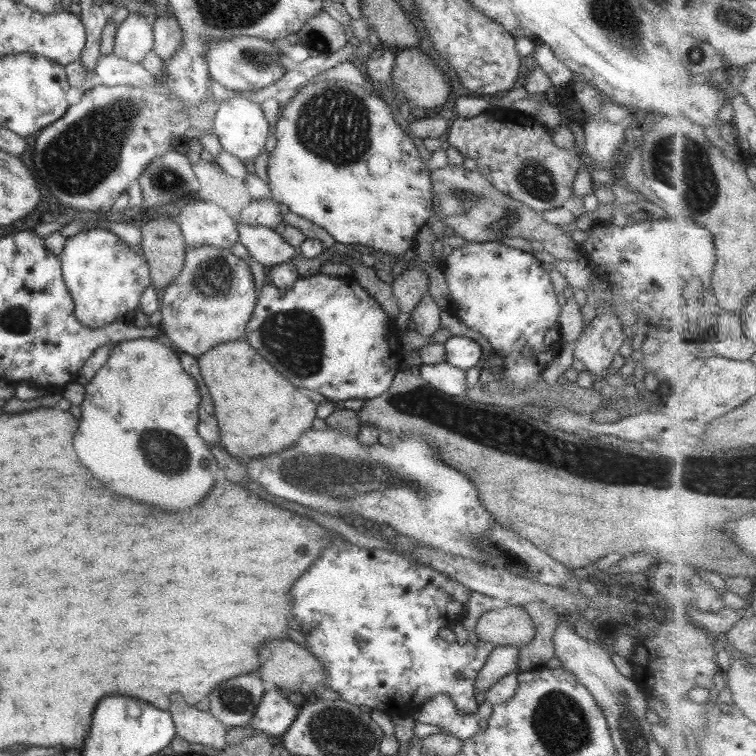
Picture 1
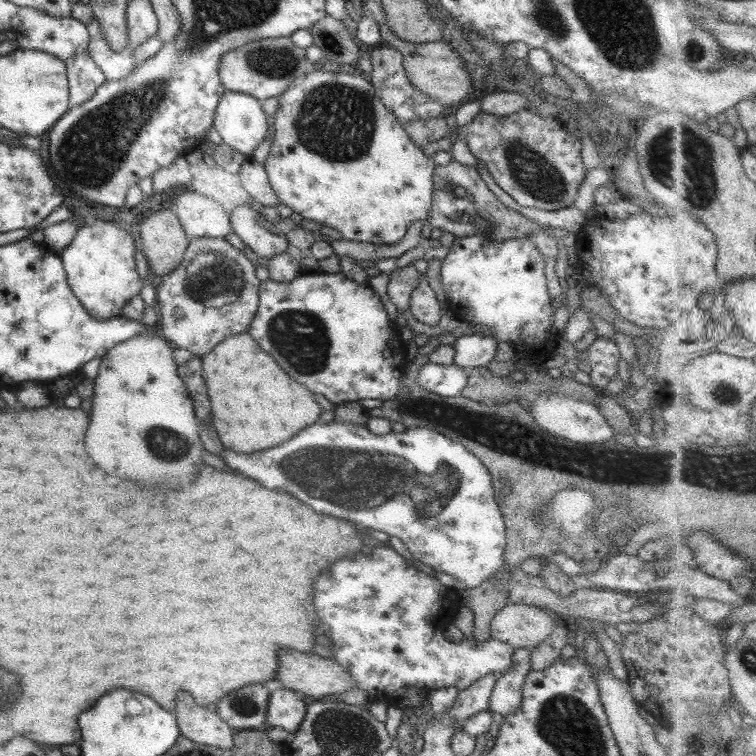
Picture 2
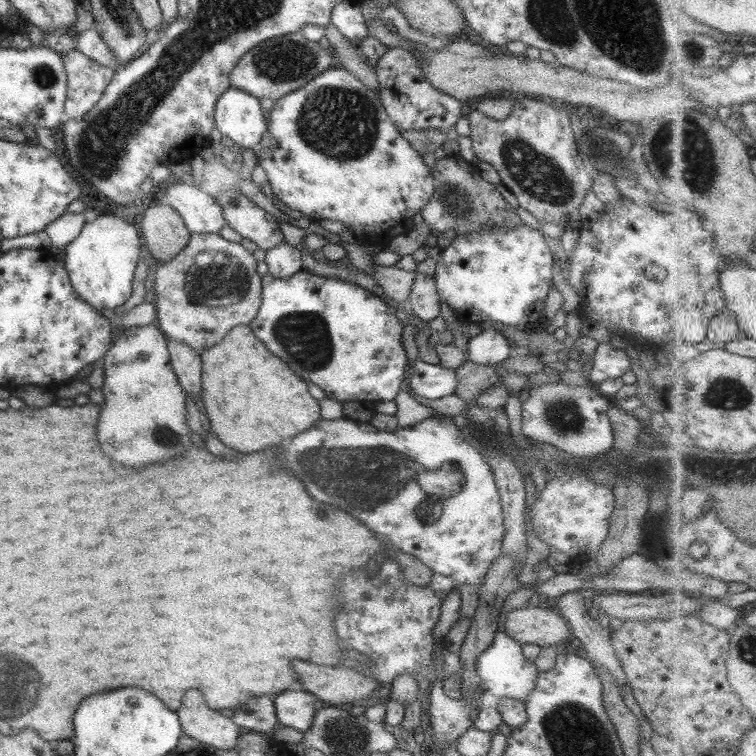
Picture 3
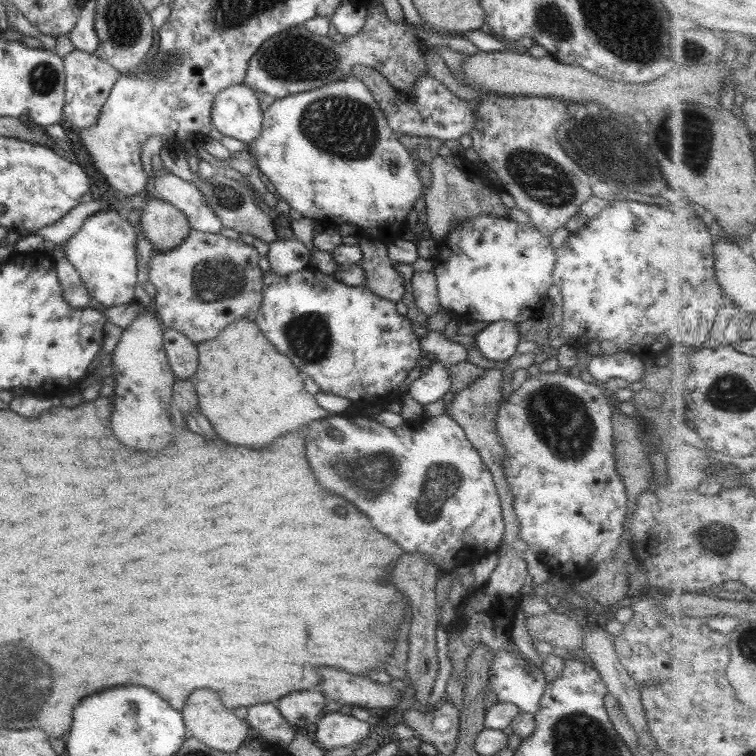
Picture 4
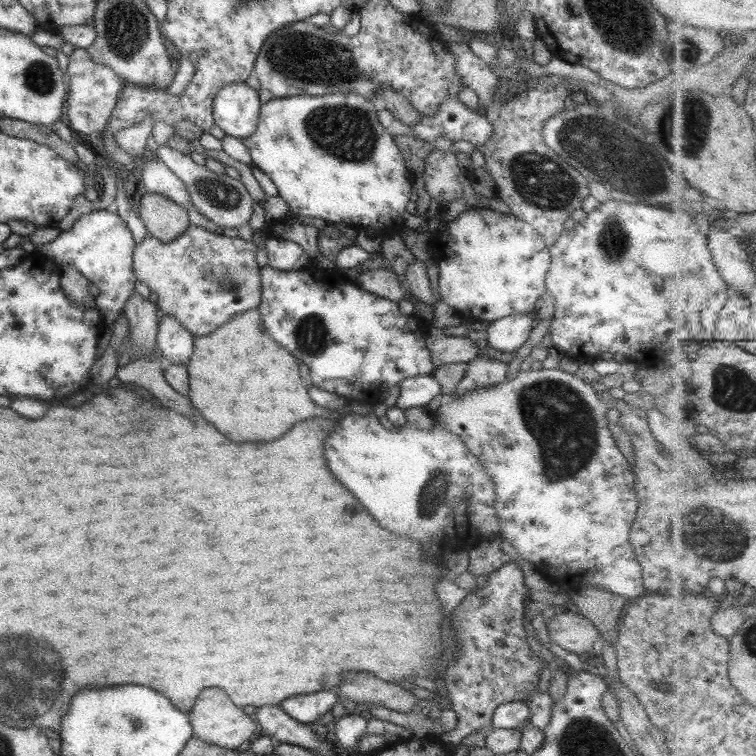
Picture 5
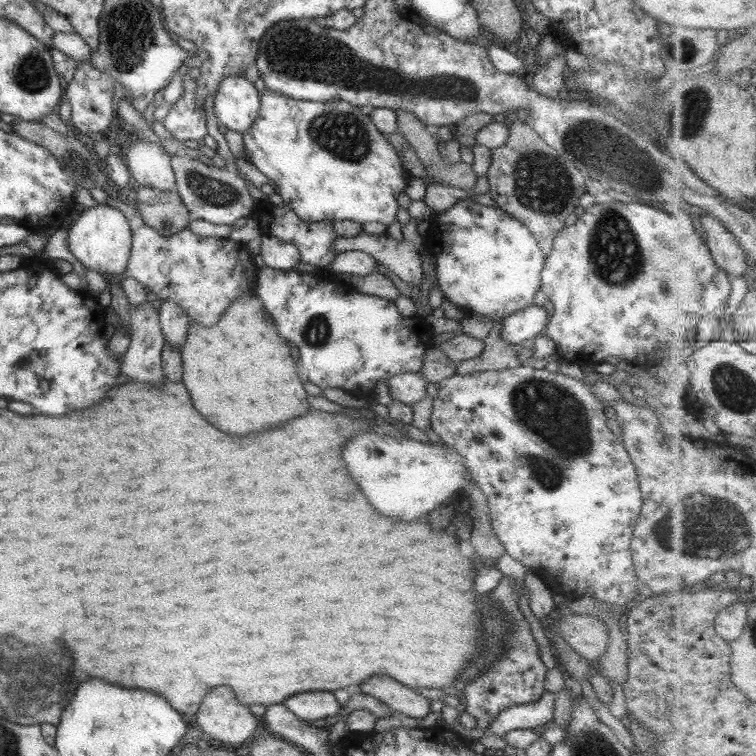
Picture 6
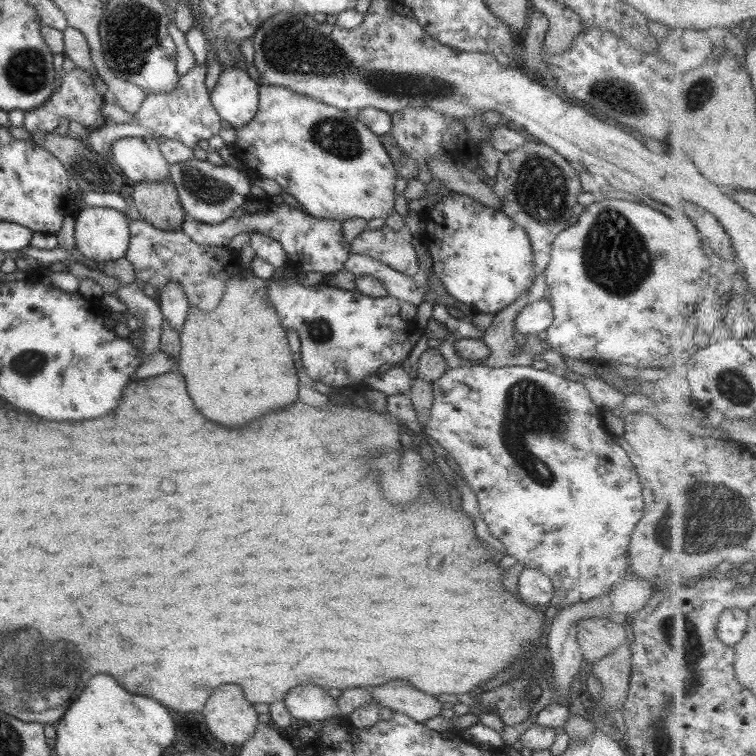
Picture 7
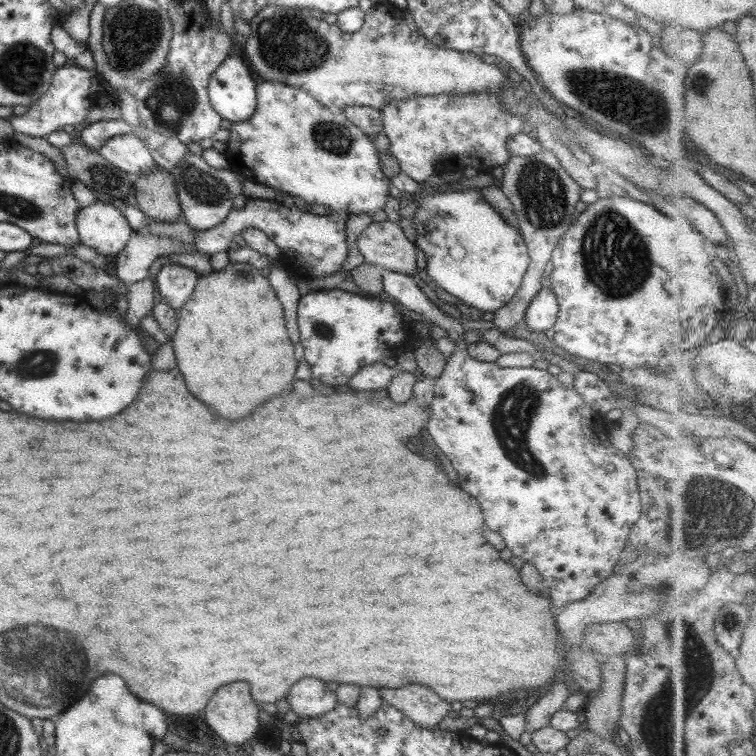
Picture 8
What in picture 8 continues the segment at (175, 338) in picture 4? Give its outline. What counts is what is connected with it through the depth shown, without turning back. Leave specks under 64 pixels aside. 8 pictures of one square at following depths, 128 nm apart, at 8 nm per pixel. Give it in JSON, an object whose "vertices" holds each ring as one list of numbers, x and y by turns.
{"vertices":[[164,258,159,261,154,277,159,296,178,313,194,291,199,275,189,267]]}

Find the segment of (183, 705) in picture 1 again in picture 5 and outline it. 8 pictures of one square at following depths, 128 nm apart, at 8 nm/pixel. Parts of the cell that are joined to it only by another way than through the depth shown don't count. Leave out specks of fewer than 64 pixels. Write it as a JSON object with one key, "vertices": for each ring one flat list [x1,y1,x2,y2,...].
{"vertices":[[219,688,201,690,195,698,195,704,188,710,188,721,191,725,193,736,207,744,215,744,227,750,240,750,241,744,247,744,251,734,255,732,255,721,252,716,243,713,242,709,233,706,227,694]]}

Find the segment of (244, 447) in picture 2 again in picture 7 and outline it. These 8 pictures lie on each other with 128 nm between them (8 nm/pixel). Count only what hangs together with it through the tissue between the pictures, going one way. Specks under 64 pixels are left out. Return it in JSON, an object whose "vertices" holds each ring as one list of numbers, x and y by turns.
{"vertices":[[245,243,239,253,241,273,225,283,219,304,213,310,205,311,189,307,178,333,180,350,177,371,185,378,187,394,207,420,223,426,245,424,253,418,259,418,259,414,265,414,267,410,293,404,297,398,298,377,295,376,291,352,287,348,286,329,281,326,274,307,268,301,266,280,255,277,249,267,249,262,256,256,255,251]]}

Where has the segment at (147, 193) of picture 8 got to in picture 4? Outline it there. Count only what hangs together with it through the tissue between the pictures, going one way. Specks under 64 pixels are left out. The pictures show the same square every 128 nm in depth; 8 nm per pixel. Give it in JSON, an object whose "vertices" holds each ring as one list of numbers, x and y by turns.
{"vertices":[[151,195,153,200,149,200,145,204,141,216,134,221,142,235,150,242,152,250,157,253,161,253,167,250,171,250,172,247,179,246,180,242,188,235,190,226,188,220,184,217,184,214,177,210,174,206,171,206,168,202,165,202,155,196]]}

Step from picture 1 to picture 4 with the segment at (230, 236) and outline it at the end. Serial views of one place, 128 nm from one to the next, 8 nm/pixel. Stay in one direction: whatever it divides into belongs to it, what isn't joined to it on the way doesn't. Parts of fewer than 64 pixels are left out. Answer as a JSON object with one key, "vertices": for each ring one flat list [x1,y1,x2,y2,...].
{"vertices":[[167,171,156,174,150,185,151,195,180,210,191,229,211,234,219,232,222,227,221,221,207,206,203,195,195,185]]}

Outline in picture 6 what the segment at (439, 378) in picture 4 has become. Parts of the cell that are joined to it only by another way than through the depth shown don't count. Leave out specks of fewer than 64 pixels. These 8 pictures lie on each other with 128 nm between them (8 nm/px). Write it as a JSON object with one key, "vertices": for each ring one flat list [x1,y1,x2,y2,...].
{"vertices":[[403,373,385,381,392,400,411,406,426,394,424,377,417,373]]}

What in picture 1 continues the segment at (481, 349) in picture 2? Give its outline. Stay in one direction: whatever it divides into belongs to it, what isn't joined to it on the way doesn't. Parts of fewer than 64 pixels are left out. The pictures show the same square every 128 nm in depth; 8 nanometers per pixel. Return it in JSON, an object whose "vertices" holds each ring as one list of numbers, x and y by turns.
{"vertices":[[450,335,443,343,445,363,458,370,466,371,474,367,480,356,483,355,481,347,481,343,471,338]]}

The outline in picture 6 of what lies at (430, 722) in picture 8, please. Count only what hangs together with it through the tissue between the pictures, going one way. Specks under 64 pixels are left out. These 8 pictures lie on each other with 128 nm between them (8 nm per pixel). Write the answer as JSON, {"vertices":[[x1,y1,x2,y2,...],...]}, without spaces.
{"vertices":[[371,676,369,680,360,682,353,690,373,696,392,708,393,712,401,712,411,718,421,719,430,712,429,699,388,676]]}

